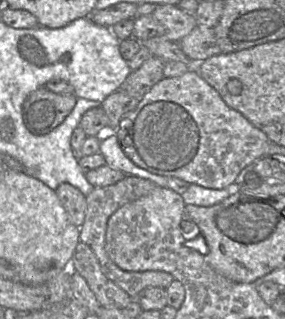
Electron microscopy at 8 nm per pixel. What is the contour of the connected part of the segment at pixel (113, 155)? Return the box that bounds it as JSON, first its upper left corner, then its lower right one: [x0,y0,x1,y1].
[99,131,169,187]

